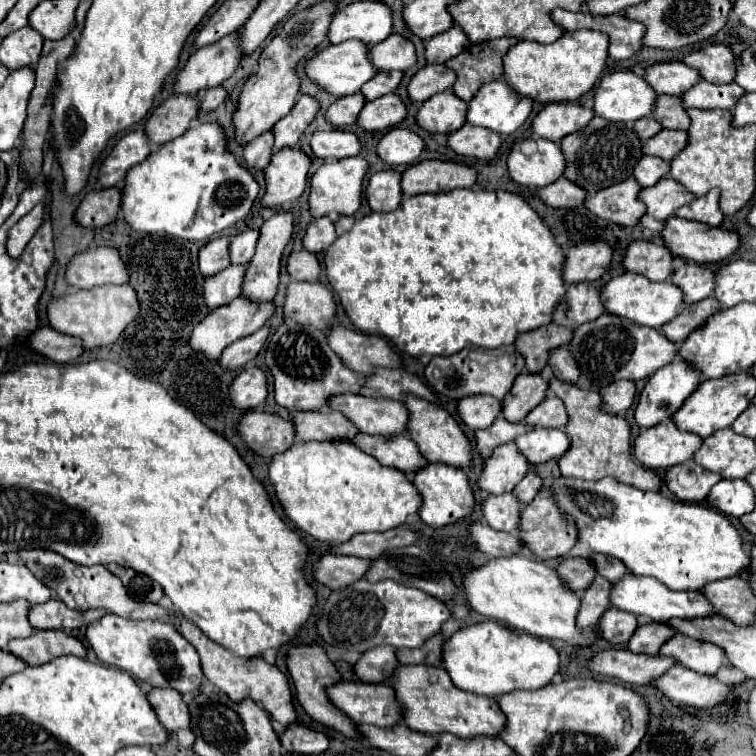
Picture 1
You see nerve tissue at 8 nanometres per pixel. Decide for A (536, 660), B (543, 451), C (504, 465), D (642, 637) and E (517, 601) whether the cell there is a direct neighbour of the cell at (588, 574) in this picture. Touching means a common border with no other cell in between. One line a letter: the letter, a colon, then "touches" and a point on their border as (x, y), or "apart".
A: apart
B: apart
C: apart
D: apart
E: touches (565, 581)

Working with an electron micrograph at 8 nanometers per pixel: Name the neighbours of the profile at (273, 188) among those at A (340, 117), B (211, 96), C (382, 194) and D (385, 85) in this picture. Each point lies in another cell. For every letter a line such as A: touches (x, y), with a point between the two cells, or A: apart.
A: apart
B: apart
C: apart
D: apart

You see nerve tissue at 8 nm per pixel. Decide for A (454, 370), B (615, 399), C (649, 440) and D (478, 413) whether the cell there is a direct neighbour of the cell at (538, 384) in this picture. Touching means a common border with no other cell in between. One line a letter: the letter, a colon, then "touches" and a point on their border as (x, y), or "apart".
A: touches (513, 383)
B: apart
C: apart
D: touches (502, 407)

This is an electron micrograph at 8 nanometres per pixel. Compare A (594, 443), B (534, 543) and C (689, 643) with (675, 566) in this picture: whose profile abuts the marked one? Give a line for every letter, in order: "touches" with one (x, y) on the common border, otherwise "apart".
A: touches (611, 479)
B: touches (566, 514)
C: apart

